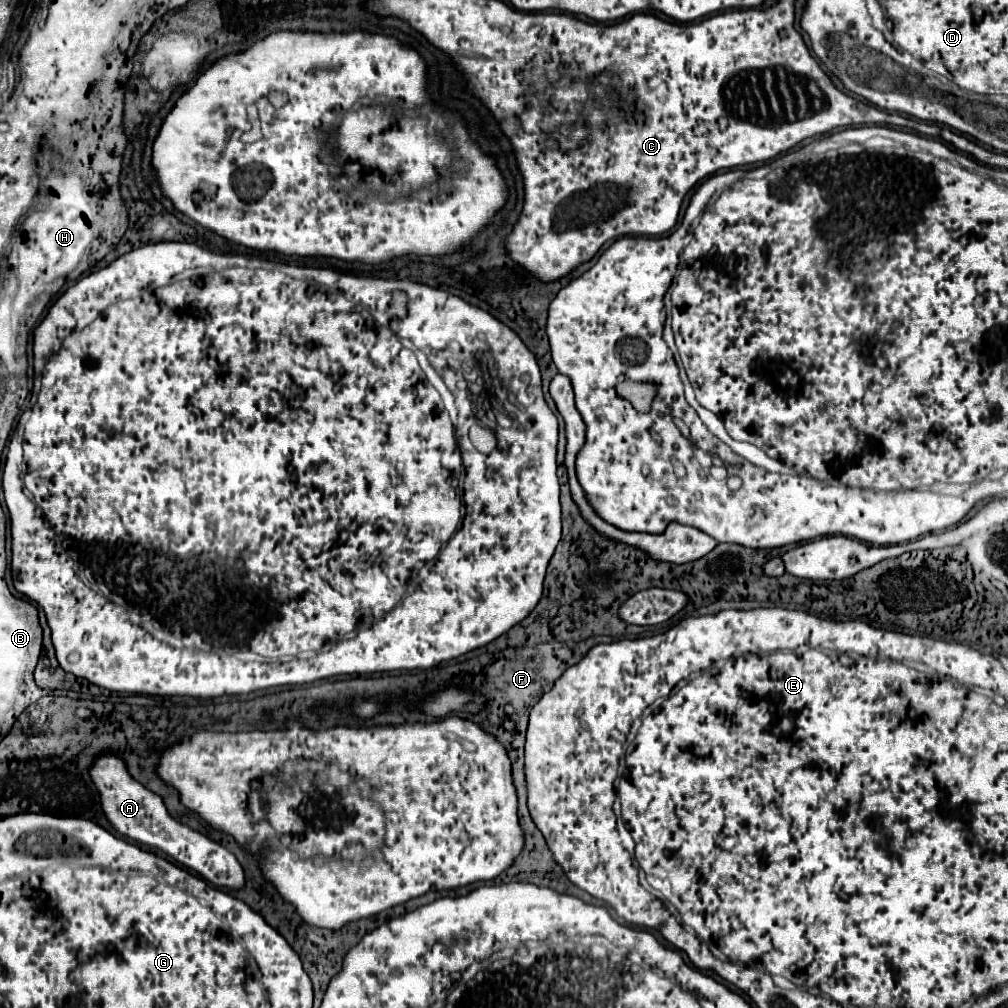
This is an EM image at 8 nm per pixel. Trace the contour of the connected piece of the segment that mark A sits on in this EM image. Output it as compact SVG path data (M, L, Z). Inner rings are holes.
M115 754L97 756L97 760L93 762L93 768L91 768L91 778L101 794L101 806L105 810L107 820L113 824L113 828L121 836L127 836L129 840L133 840L141 846L163 850L173 860L195 870L207 882L219 886L219 888L241 888L245 884L243 868L237 862L237 858L229 850L219 846L217 842L209 840L207 836L173 820L169 816L163 800L129 776L125 762L119 756L115 756Z

